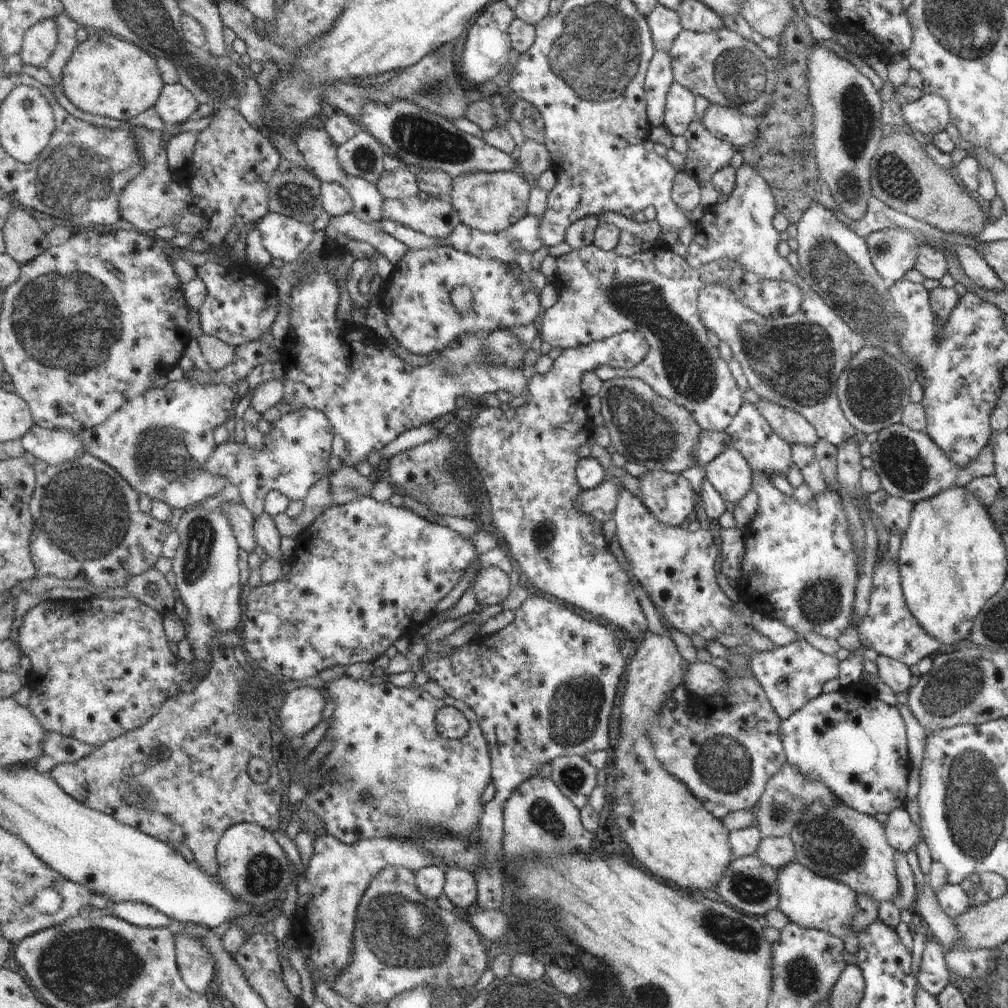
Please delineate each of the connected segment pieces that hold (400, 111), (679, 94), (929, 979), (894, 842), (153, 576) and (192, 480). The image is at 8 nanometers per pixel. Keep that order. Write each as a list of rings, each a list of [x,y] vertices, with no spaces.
[[[394,99],[389,104],[369,102],[363,110],[360,123],[401,164],[414,165],[423,171],[442,171],[457,177],[475,172],[510,172],[518,166],[516,155],[506,154],[486,144],[481,137],[464,132],[454,122],[409,100]]]
[[[673,82],[667,94],[667,108],[665,108],[665,127],[674,135],[682,136],[687,132],[689,124],[696,121],[695,94]]]
[[[925,940],[925,948],[921,954],[921,964],[917,974],[917,983],[924,992],[937,997],[950,980],[950,974],[943,964],[942,947],[937,942]]]
[[[893,808],[883,824],[879,824],[883,828],[885,840],[889,847],[895,851],[909,852],[915,849],[917,842],[919,842],[919,830],[916,824],[911,823],[909,816],[904,809]]]
[[[147,570],[131,578],[125,588],[127,592],[150,608],[159,610],[159,612],[174,610],[173,588],[159,570]]]
[[[183,378],[167,383],[163,388],[153,388],[143,396],[127,402],[105,424],[95,426],[93,430],[89,428],[78,436],[83,440],[90,458],[103,460],[105,464],[115,468],[137,493],[146,494],[150,500],[161,500],[171,509],[187,510],[195,504],[203,503],[210,496],[221,494],[231,484],[229,479],[213,476],[203,466],[204,460],[211,458],[218,446],[214,436],[215,428],[225,425],[235,413],[238,401],[235,396],[227,385],[205,386],[197,384],[196,380]]]

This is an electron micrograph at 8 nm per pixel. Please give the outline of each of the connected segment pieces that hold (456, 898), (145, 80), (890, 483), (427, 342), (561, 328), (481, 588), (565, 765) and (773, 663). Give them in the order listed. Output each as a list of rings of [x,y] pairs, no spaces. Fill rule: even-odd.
[[[451,866],[446,872],[444,893],[457,907],[469,908],[478,902],[478,880],[469,870]]]
[[[113,33],[91,34],[86,42],[77,46],[69,64],[63,68],[62,91],[75,107],[121,122],[155,107],[165,87],[158,60]]]
[[[901,423],[891,424],[877,432],[877,440],[872,443],[872,452],[868,458],[871,458],[873,466],[877,466],[872,472],[880,482],[880,489],[911,503],[931,498],[947,488],[966,486],[973,478],[993,475],[992,446],[989,443],[970,464],[955,468],[955,464],[941,454],[941,450],[925,433],[909,430]]]
[[[451,246],[409,250],[401,262],[394,265],[390,277],[383,281],[377,294],[378,304],[386,312],[386,326],[395,341],[415,355],[440,355],[458,347],[463,336],[493,332],[498,328],[515,328],[535,324],[535,318],[541,314],[540,296],[529,286],[521,284],[520,277],[513,274],[509,264],[495,258],[478,258],[465,252],[459,252]],[[457,286],[469,286],[473,293],[473,306],[466,311],[459,311],[451,302],[451,292]]]
[[[591,244],[586,248],[581,248],[581,250],[572,250],[569,254],[563,254],[556,258],[557,263],[557,271],[556,271],[556,282],[555,288],[557,290],[558,301],[549,309],[544,310],[543,317],[538,323],[539,329],[539,337],[540,340],[547,342],[549,347],[558,348],[562,350],[573,349],[578,347],[583,347],[586,345],[591,345],[595,342],[605,341],[613,336],[632,331],[639,332],[639,334],[643,334],[645,336],[645,340],[647,340],[647,344],[649,344],[649,354],[647,354],[647,358],[642,362],[639,362],[637,366],[634,368],[625,370],[625,369],[617,369],[611,368],[607,365],[602,365],[595,370],[597,377],[602,382],[615,380],[617,378],[633,378],[640,379],[645,382],[645,384],[649,384],[651,388],[655,390],[660,396],[666,397],[668,400],[674,401],[675,404],[682,405],[684,408],[687,408],[695,421],[701,426],[703,431],[725,431],[728,427],[730,427],[731,420],[737,415],[739,408],[742,407],[744,400],[742,399],[742,392],[739,391],[739,388],[735,385],[734,379],[732,378],[727,363],[725,363],[721,358],[719,358],[719,354],[717,354],[717,348],[713,348],[709,342],[707,342],[707,338],[705,338],[705,328],[703,328],[703,322],[701,317],[699,316],[699,294],[700,291],[703,290],[703,286],[707,284],[707,282],[714,282],[715,279],[721,279],[725,288],[729,288],[732,292],[735,292],[735,296],[738,297],[738,300],[745,304],[747,308],[751,308],[755,313],[761,314],[761,316],[766,318],[771,318],[772,320],[779,319],[780,317],[791,316],[791,314],[795,314],[797,310],[799,310],[799,304],[801,304],[801,292],[791,284],[791,282],[783,282],[777,279],[773,280],[765,280],[759,278],[759,276],[755,276],[755,274],[751,274],[751,272],[745,272],[745,268],[741,268],[741,266],[737,266],[735,262],[731,262],[731,260],[718,261],[717,263],[709,264],[706,263],[701,268],[694,268],[687,262],[686,258],[681,258],[681,256],[672,252],[671,247],[665,247],[662,245],[654,244],[647,252],[639,252],[635,254],[635,256],[631,256],[631,258],[619,256],[615,251],[605,251],[601,248],[598,248],[595,244]]]
[[[495,566],[481,568],[473,585],[478,609],[505,602],[511,594],[511,588],[513,588],[509,574]]]
[[[559,756],[551,760],[551,778],[573,804],[581,810],[589,805],[591,792],[597,786],[598,769],[585,756]]]
[[[798,639],[785,646],[774,646],[772,650],[765,652],[753,650],[749,658],[749,669],[759,682],[775,715],[781,720],[797,712],[807,700],[820,696],[825,682],[837,679],[839,659],[840,655],[822,654],[805,640]]]

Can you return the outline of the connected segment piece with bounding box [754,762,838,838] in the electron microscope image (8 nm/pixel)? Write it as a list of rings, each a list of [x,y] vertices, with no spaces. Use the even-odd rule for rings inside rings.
[[[785,762],[779,768],[779,772],[773,774],[767,780],[766,788],[763,788],[762,799],[758,801],[758,810],[754,822],[760,836],[763,838],[788,835],[790,830],[797,824],[798,814],[805,806],[809,806],[811,802],[821,802],[827,808],[835,808],[838,800],[825,784],[821,784],[819,780],[803,778],[799,772],[795,772],[795,768],[791,768]]]

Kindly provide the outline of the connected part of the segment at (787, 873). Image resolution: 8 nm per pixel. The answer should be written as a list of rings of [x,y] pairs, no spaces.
[[[794,862],[779,868],[776,872],[776,910],[779,910],[787,921],[802,928],[826,932],[843,944],[843,939],[851,930],[851,918],[855,916],[857,894],[849,886],[830,878],[822,878]]]

